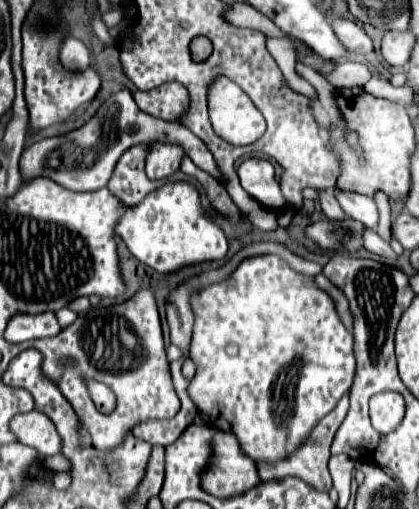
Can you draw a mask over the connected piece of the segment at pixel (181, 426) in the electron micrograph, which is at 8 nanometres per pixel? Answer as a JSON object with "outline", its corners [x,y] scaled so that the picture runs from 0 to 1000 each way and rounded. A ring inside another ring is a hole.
{"outline":[[[427,782],[432,786],[432,806],[403,821],[403,825],[356,825],[332,833],[317,845],[317,857],[327,864],[356,868],[356,872],[379,872],[379,876],[403,876],[413,872],[437,845],[461,829],[465,813],[470,813],[470,798],[456,782]]]}

